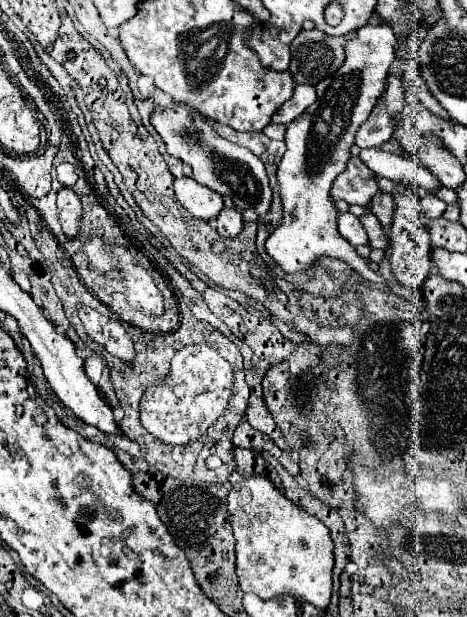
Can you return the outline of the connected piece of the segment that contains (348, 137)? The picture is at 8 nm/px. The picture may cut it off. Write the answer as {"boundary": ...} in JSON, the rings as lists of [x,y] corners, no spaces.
{"boundary":[[[388,24],[362,26],[356,36],[346,42],[346,60],[328,78],[316,84],[318,100],[308,106],[302,116],[288,124],[286,152],[278,166],[278,186],[284,204],[282,224],[270,234],[266,242],[268,254],[288,274],[302,272],[320,256],[340,258],[350,264],[364,280],[372,284],[386,284],[386,280],[368,268],[368,262],[338,232],[338,210],[330,198],[334,178],[350,160],[350,146],[356,130],[370,116],[378,98],[384,94],[386,76],[394,62],[396,36]]]}

